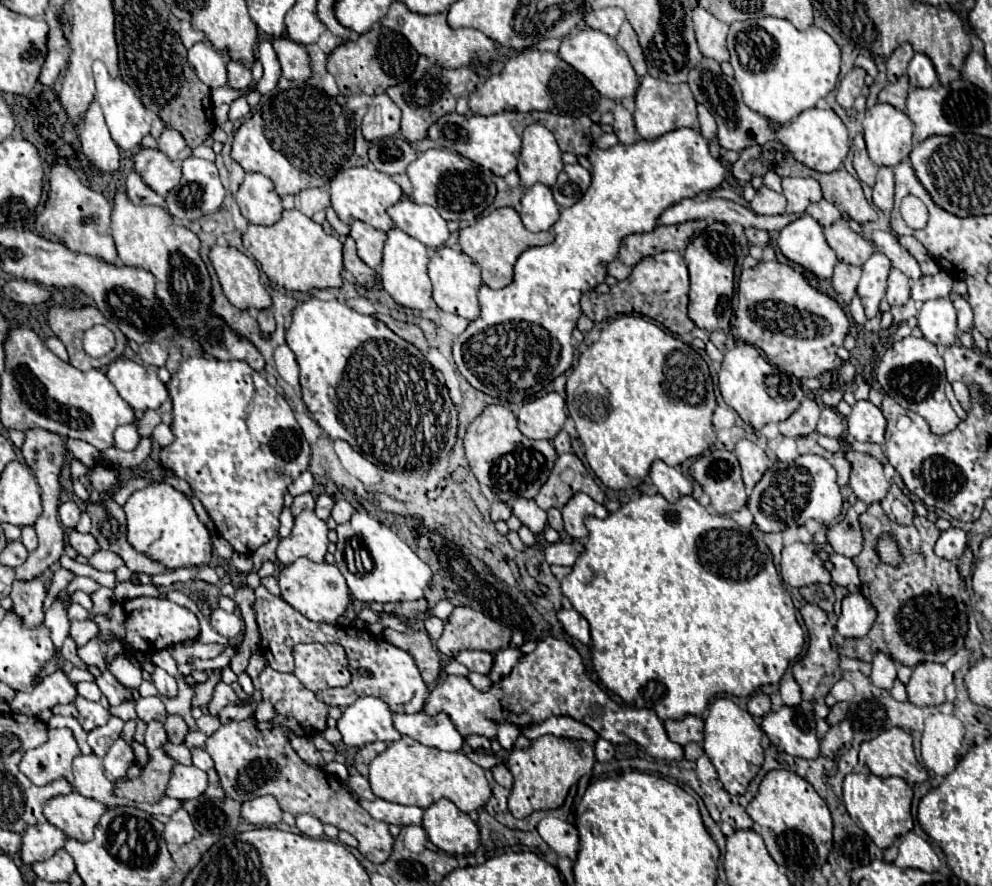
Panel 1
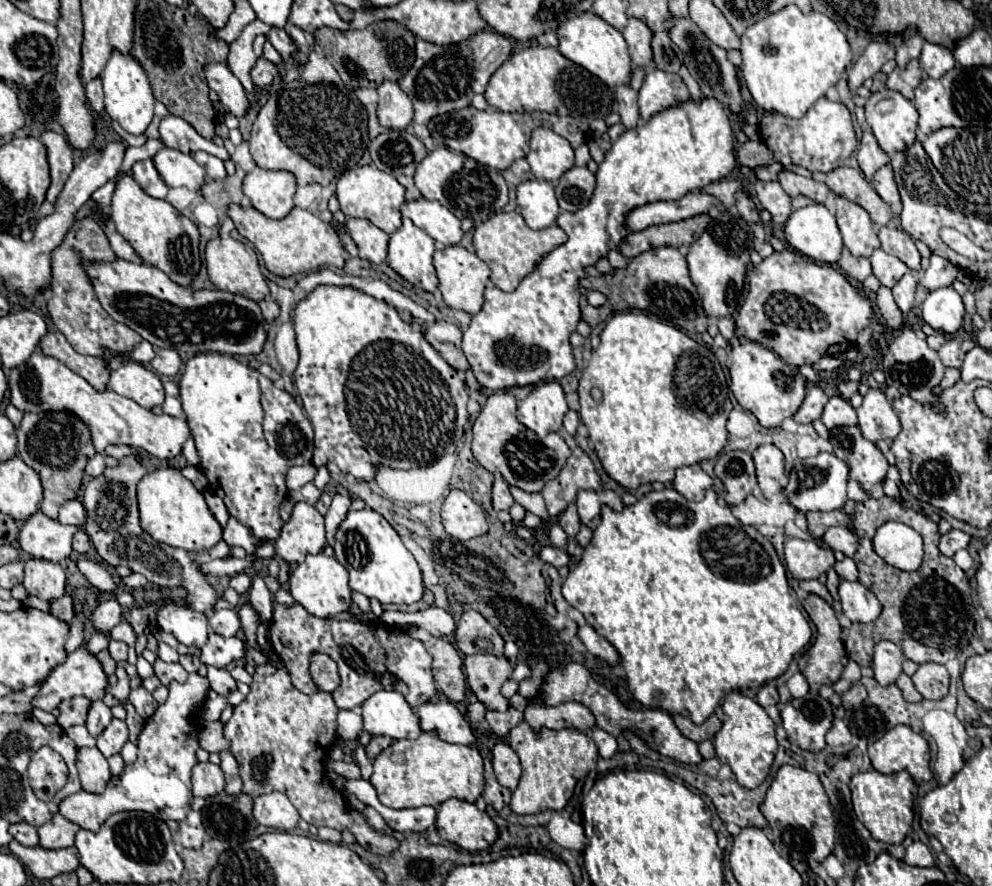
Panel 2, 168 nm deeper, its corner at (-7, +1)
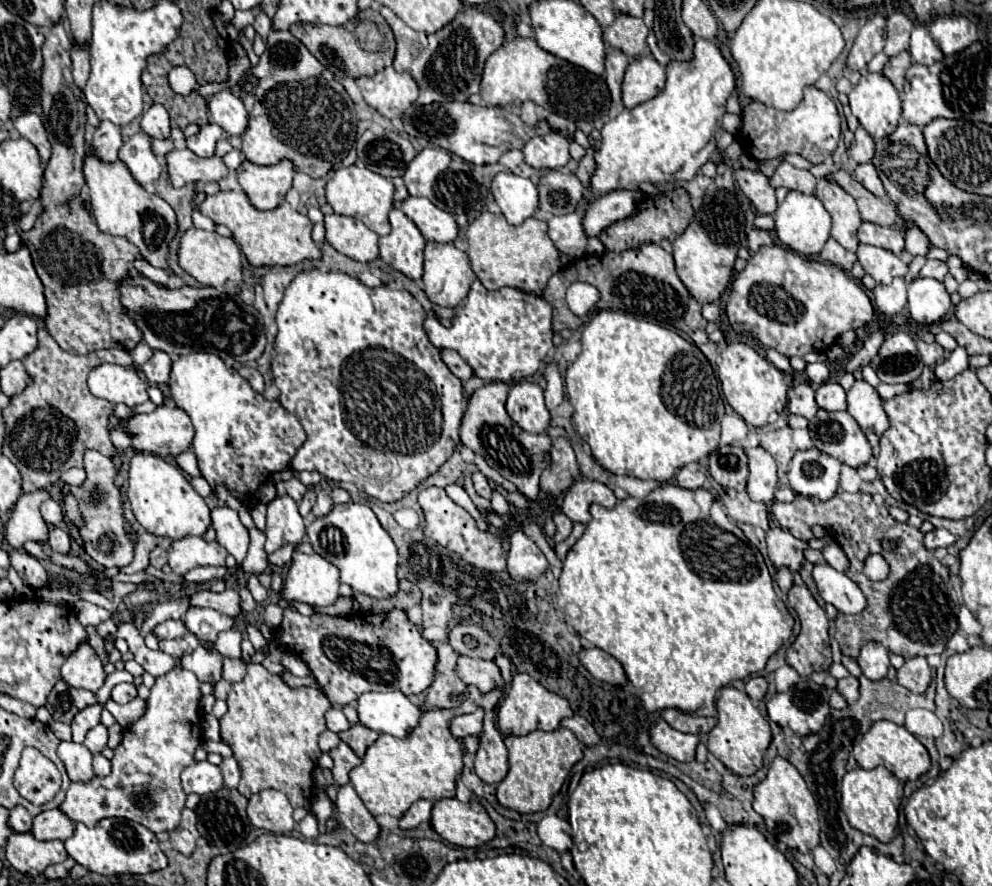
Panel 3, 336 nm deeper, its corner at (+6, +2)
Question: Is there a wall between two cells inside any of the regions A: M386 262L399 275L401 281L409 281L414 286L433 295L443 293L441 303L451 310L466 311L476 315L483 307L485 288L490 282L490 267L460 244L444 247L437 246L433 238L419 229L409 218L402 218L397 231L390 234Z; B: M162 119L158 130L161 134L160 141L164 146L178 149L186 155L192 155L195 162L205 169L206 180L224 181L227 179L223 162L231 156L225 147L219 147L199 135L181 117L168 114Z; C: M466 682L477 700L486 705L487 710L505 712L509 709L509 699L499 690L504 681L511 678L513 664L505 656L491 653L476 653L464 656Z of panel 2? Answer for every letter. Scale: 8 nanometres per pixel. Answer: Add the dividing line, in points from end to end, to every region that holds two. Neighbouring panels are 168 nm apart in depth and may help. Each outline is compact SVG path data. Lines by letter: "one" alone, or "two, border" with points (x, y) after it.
A: two, border (437, 247), (432, 257), (432, 265), (437, 277), (437, 292)
B: two, border (192, 155), (202, 150), (223, 160)
C: one

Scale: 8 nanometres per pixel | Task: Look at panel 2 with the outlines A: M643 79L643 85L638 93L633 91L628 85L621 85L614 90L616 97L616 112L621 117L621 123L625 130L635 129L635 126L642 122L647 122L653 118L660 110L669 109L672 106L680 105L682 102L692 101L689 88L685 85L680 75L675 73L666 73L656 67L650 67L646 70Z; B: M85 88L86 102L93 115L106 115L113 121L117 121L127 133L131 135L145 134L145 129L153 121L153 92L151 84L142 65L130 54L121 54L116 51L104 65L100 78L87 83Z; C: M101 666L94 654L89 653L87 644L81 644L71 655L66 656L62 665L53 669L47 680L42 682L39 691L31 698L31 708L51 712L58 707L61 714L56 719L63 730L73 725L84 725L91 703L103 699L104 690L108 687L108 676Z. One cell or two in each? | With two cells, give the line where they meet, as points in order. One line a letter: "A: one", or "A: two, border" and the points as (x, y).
A: two, border (638, 93), (637, 109), (641, 120)
B: two, border (100, 78), (103, 94), (105, 110)
C: two, border (92, 701), (85, 696), (74, 696), (64, 699), (58, 706)

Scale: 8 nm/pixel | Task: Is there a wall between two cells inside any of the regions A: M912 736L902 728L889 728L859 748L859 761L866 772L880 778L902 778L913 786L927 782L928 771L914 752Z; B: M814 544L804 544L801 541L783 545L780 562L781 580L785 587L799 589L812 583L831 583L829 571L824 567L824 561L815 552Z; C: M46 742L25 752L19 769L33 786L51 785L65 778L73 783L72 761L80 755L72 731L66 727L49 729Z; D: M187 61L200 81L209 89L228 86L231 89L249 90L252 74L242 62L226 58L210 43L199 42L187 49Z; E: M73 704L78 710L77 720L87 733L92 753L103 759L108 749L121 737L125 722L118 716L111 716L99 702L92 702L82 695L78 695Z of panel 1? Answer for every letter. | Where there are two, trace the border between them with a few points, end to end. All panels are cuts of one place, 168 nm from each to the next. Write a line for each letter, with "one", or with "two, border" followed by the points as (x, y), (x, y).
A: one
B: one
C: one
D: two, border (226, 58), (224, 62), (227, 72), (227, 85)
E: two, border (111, 716), (102, 725), (86, 732)

